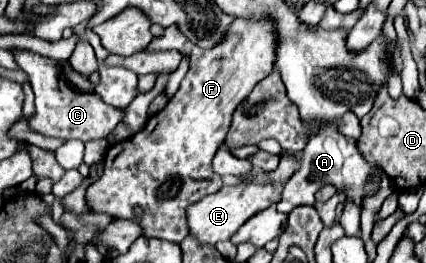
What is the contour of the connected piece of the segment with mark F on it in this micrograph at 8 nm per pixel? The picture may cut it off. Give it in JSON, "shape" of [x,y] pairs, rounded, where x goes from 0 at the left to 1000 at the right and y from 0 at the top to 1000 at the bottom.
{"shape":[[[556,68],[556,76],[547,76],[547,91],[533,106],[523,152],[519,152],[514,167],[505,167],[505,183],[458,183],[458,175],[453,175],[448,198],[444,198],[444,213],[448,213],[448,259],[444,259],[434,304],[425,312],[415,357],[411,357],[411,365],[397,380],[397,395],[387,403],[387,418],[378,418],[373,433],[354,441],[354,449],[345,456],[345,471],[336,479],[336,494],[326,494],[317,517],[308,517],[308,525],[298,525],[298,532],[289,532],[289,540],[279,540],[279,548],[256,555],[256,570],[251,570],[251,586],[246,586],[246,654],[242,654],[242,669],[204,715],[204,776],[209,776],[209,791],[214,791],[218,806],[246,806],[246,814],[256,814],[256,821],[265,821],[265,829],[317,837],[317,844],[336,867],[336,897],[350,897],[350,905],[364,897],[364,905],[383,905],[383,913],[397,913],[397,920],[411,920],[411,928],[420,928],[420,920],[444,890],[439,837],[434,837],[434,791],[439,791],[444,776],[472,760],[477,745],[486,745],[486,738],[495,738],[495,730],[509,730],[509,722],[523,707],[523,684],[495,646],[495,608],[500,608],[505,578],[514,570],[514,555],[519,555],[523,532],[528,532],[528,510],[533,510],[533,494],[538,494],[538,471],[542,471],[542,441],[547,441],[547,426],[552,426],[552,403],[561,403],[561,395],[589,357],[589,342],[599,335],[603,312],[613,312],[622,289],[631,289],[631,281],[641,274],[641,236],[646,236],[646,114],[636,106],[636,84],[627,84],[627,76],[580,84],[580,76]]]}

